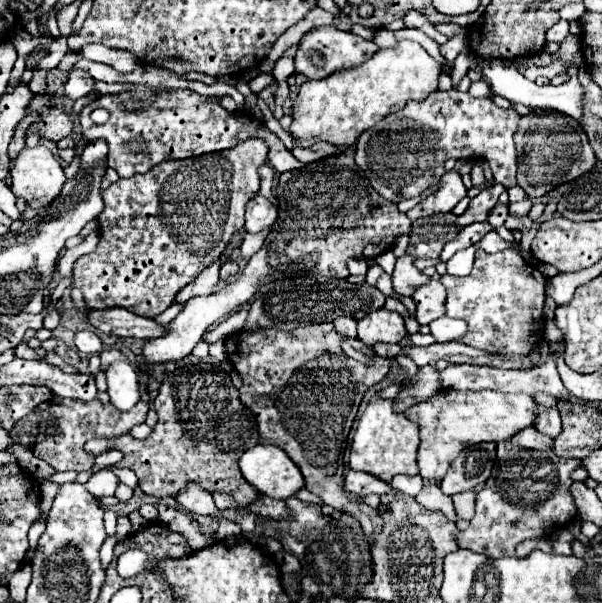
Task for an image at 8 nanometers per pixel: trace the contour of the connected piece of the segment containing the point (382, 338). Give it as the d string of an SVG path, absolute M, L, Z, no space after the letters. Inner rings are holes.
M380 308L358 320L358 338L364 344L374 344L374 342L398 344L404 336L406 336L404 318L398 312Z

